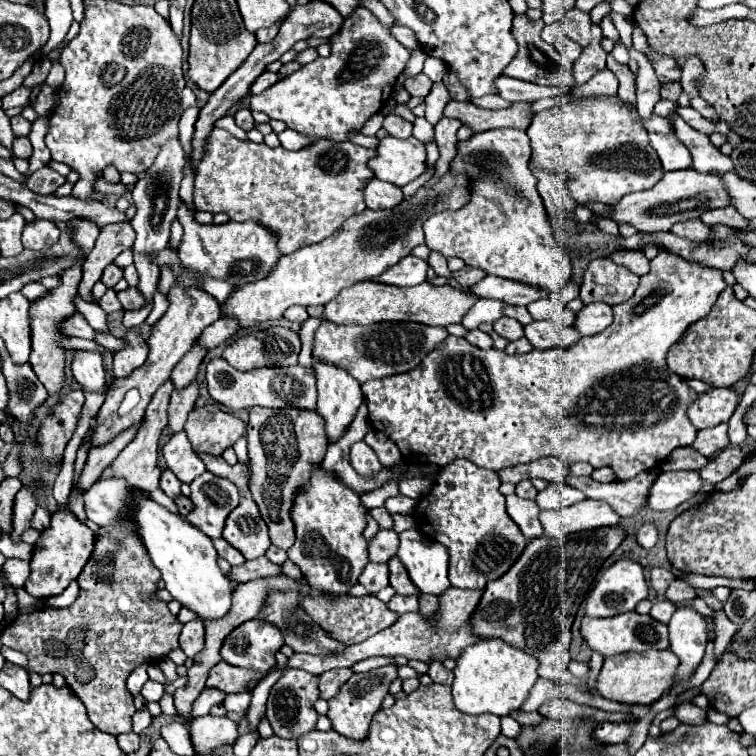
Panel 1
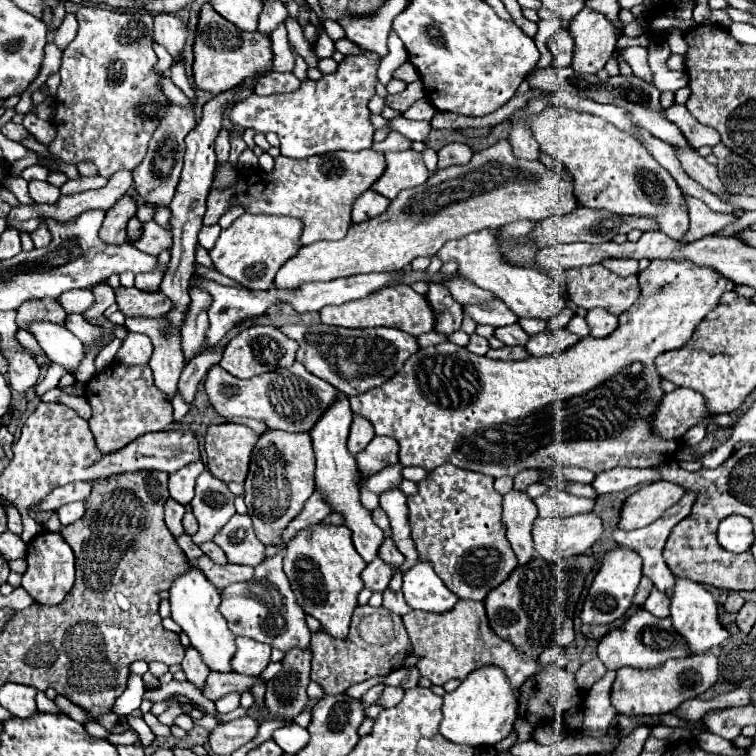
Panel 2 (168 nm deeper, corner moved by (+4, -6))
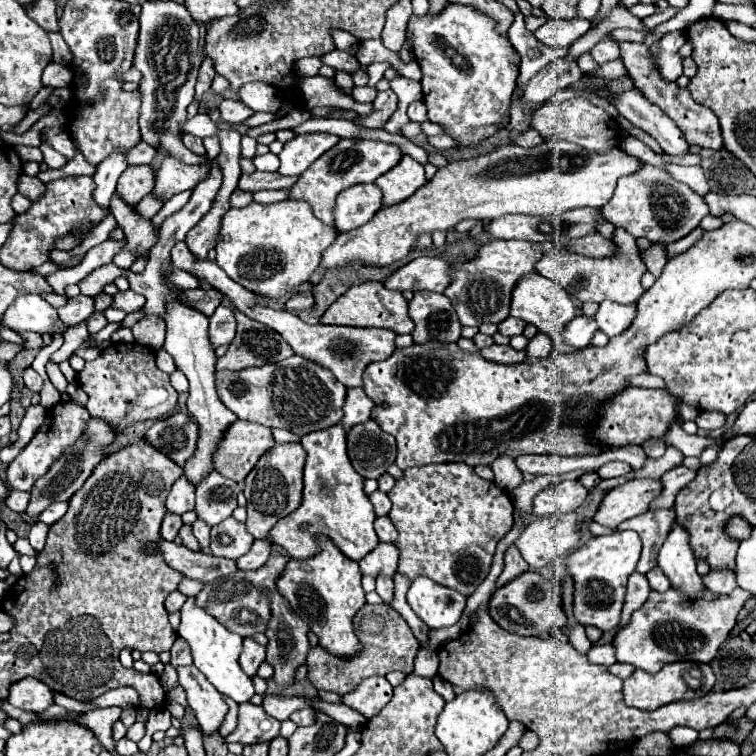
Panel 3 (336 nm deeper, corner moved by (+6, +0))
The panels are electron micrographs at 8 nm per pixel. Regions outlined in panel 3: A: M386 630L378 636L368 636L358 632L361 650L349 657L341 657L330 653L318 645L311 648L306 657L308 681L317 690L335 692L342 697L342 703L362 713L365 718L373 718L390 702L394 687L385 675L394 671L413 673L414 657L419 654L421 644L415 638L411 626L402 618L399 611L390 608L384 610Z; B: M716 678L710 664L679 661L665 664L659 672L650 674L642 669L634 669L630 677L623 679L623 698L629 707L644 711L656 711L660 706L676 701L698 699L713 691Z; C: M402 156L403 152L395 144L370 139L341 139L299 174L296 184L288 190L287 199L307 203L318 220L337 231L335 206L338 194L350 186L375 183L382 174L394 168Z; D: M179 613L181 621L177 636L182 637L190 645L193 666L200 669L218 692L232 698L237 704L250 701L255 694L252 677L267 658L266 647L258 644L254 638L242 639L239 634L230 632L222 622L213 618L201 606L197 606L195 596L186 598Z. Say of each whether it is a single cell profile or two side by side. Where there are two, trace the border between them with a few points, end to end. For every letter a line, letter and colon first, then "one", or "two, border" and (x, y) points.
A: two, border (384, 676), (374, 675), (366, 677), (355, 689), (341, 695)
B: one
C: one
D: two, border (243, 639), (238, 655), (238, 663), (241, 669), (251, 677)

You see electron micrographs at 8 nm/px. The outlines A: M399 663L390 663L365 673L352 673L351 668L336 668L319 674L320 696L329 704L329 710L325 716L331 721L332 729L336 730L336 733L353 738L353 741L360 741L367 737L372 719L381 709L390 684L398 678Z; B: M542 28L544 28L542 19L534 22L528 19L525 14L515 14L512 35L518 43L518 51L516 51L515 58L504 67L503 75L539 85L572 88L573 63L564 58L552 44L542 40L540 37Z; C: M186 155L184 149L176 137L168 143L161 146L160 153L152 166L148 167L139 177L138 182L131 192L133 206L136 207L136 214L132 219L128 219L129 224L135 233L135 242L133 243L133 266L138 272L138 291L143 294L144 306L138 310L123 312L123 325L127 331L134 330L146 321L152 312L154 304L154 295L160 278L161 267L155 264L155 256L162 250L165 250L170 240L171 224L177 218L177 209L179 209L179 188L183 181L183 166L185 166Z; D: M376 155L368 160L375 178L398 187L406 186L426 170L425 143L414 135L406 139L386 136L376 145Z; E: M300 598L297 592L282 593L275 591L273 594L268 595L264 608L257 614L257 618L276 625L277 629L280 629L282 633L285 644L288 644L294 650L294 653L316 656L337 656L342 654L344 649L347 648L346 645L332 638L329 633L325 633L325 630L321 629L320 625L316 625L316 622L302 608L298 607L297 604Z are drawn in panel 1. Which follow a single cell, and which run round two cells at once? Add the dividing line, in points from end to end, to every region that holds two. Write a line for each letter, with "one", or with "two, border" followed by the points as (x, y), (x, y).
A: two, border (353, 673), (340, 687), (339, 691), (328, 701)
B: one
C: one
D: one
E: one

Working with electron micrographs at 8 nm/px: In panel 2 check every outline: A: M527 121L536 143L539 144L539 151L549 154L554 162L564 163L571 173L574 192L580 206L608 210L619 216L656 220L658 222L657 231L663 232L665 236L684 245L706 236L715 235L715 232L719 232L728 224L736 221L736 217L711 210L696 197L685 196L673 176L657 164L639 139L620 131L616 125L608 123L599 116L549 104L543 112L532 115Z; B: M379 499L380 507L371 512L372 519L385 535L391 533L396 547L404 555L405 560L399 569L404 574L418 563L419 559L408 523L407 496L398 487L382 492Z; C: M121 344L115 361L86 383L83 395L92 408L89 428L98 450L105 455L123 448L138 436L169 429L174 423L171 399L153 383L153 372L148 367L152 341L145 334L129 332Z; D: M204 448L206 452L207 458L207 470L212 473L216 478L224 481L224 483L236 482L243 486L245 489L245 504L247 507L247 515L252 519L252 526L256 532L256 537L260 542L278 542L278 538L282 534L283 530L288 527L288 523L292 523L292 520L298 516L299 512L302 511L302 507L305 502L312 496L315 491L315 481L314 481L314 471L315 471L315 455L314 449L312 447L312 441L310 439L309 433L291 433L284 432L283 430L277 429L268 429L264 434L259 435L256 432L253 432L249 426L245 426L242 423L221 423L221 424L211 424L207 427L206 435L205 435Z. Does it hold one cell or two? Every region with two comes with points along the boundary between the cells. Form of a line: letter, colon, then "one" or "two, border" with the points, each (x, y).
A: two, border (686, 196), (684, 200), (688, 213), (688, 226), (679, 240)
B: two, border (381, 506), (381, 509), (388, 518), (391, 532)
C: two, border (114, 361), (125, 365), (147, 364)
D: two, border (259, 435), (251, 452), (244, 485)

